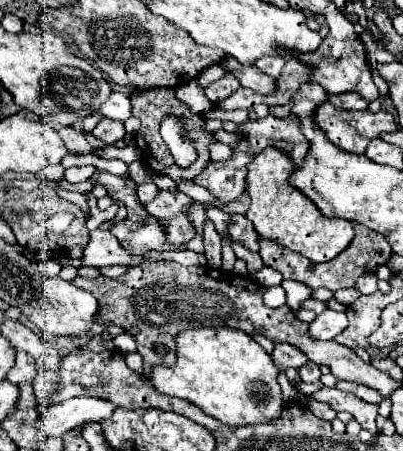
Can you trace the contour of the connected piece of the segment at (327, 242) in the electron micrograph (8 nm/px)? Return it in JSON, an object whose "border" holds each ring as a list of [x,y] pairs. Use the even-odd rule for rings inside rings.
{"border":[[[274,146],[264,148],[264,152],[260,152],[260,156],[248,164],[246,192],[250,196],[250,208],[246,218],[254,224],[260,238],[276,240],[280,246],[300,252],[312,262],[328,262],[350,246],[356,236],[354,224],[342,218],[326,218],[322,212],[318,212],[316,204],[312,204],[306,194],[288,182],[294,170],[296,166],[286,152]]]}

